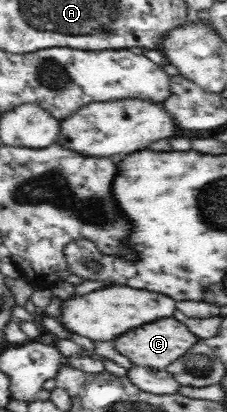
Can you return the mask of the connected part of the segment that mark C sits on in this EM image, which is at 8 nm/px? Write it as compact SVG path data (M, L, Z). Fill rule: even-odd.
M162 317L158 321L146 323L138 329L124 333L113 342L116 343L115 347L118 347L117 351L130 358L133 365L163 370L199 341L201 341L199 337L196 337L196 334L192 333L187 325L180 323L176 317Z

